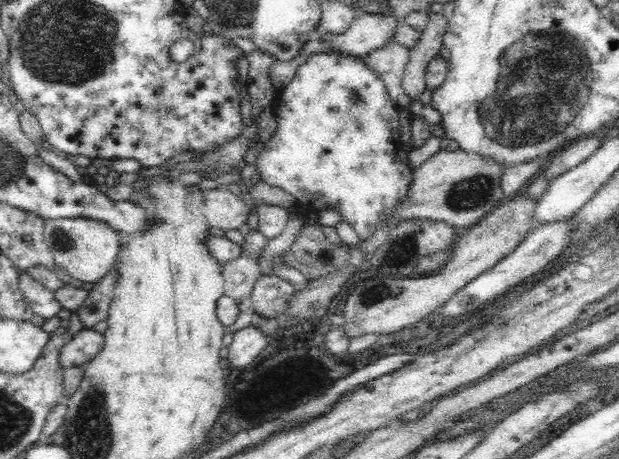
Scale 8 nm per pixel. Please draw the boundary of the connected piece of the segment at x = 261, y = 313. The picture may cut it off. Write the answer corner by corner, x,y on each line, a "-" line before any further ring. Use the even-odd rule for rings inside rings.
261,275
255,281
250,300
257,318
270,319
283,315
297,293
299,290
293,284
275,275

